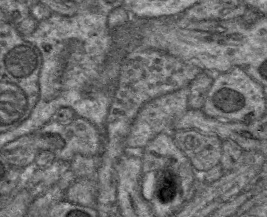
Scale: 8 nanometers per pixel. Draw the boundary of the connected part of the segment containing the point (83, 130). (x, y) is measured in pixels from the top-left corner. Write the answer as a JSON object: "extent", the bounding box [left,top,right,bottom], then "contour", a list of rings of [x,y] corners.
{"extent":[32,116,101,163],"contour":[[[76,116],[67,124],[52,119],[32,134],[38,151],[51,151],[56,159],[69,163],[76,155],[100,155],[101,131],[89,120]]]}

